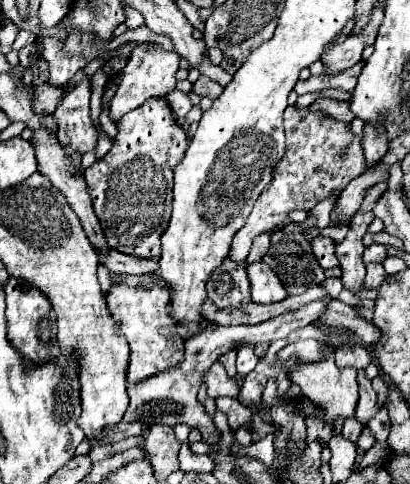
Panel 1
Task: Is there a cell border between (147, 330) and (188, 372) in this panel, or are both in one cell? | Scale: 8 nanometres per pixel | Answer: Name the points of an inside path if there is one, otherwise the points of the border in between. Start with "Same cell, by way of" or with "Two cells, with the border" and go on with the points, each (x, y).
Two cells, with the border (128, 382), (137, 384), (145, 381), (145, 379), (154, 378), (155, 375), (166, 374), (167, 371), (180, 367), (181, 363), (184, 361), (184, 341)

